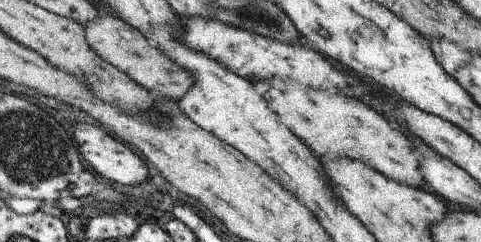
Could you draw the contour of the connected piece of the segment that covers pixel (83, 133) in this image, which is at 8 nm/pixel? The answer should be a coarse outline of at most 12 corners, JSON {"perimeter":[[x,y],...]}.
{"perimeter":[[102,128],[72,131],[84,163],[101,177],[136,186],[148,168]]}

